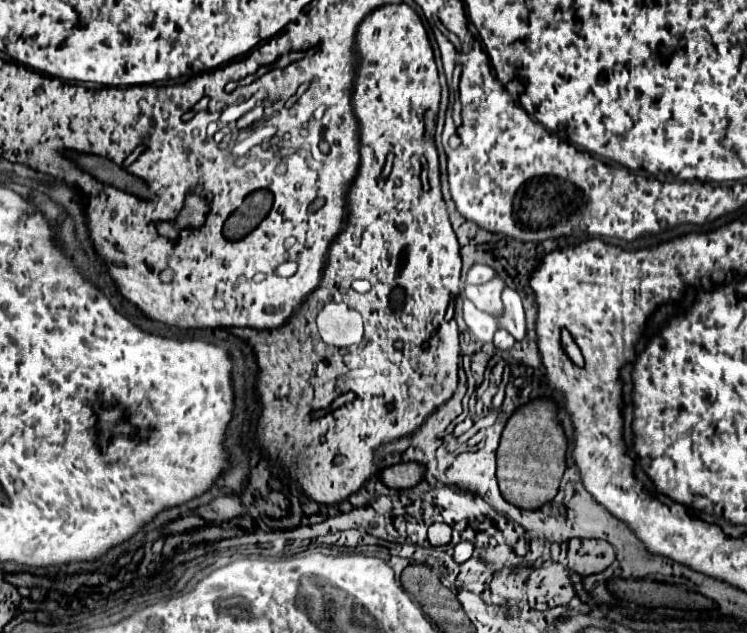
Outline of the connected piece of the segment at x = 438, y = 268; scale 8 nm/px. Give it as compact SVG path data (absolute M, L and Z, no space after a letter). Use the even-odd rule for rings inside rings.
M407 3L383 5L371 11L357 29L357 61L351 107L359 121L361 161L357 175L347 189L345 227L329 245L321 285L311 291L295 315L277 329L231 329L253 347L259 365L257 399L261 403L261 411L255 425L259 447L273 467L281 469L283 475L295 481L299 491L315 503L339 503L361 491L363 485L381 471L375 455L377 449L415 433L437 407L451 399L459 381L459 329L455 319L445 321L445 313L451 305L453 293L459 291L462 259L442 196L439 157L433 139L435 130L428 138L423 137L423 111L431 109L437 114L441 87L433 49L421 17ZM423 155L427 159L427 183L423 181ZM387 163L391 163L391 169L387 177L383 177L383 167ZM355 279L367 279L371 289L367 293L357 293L351 287ZM397 285L407 289L407 303L401 309L393 309L389 305L389 293ZM331 301L345 301L351 309L359 307L365 323L365 335L369 335L369 345L365 337L363 345L327 349L317 333L315 317L323 305ZM375 345L387 345L387 349L381 353L373 349ZM353 369L369 369L371 375L365 379L337 381L341 373Z

